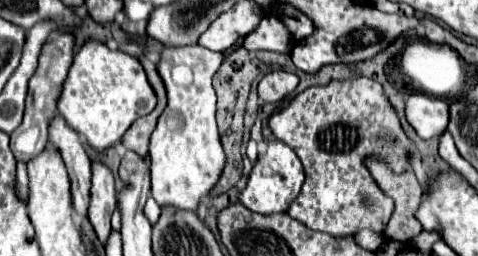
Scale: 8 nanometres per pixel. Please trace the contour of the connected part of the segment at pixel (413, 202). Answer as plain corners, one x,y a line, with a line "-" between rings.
369,158
367,168
373,174
373,180
377,186
389,194
389,198
395,202
393,216
385,228
385,236
389,240
409,240
415,238
423,228
415,218
415,210
421,204
421,184
417,182
415,174
395,174
385,160

